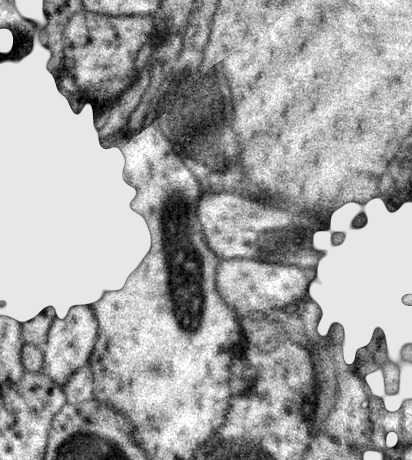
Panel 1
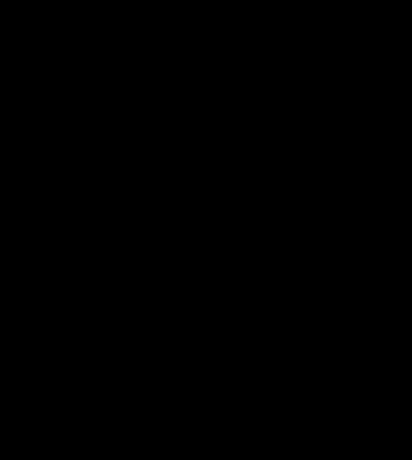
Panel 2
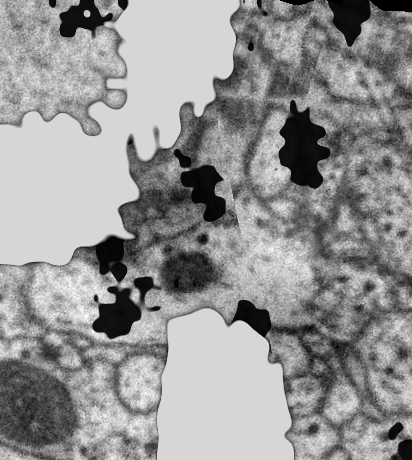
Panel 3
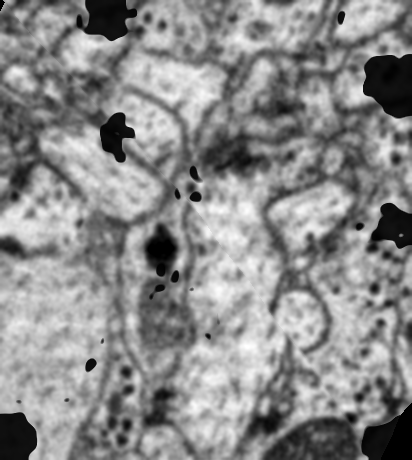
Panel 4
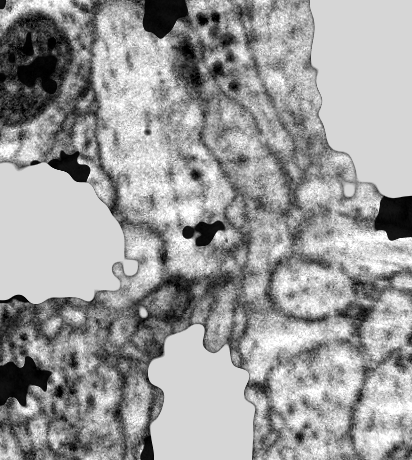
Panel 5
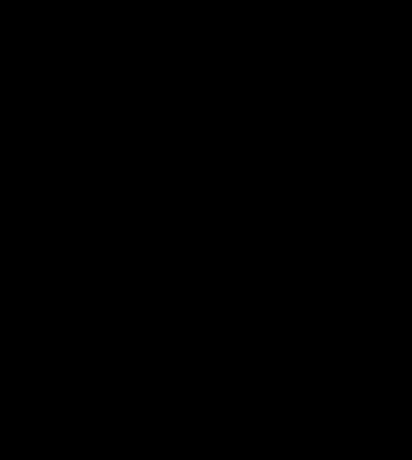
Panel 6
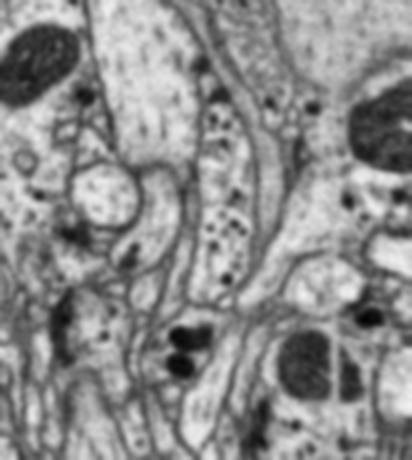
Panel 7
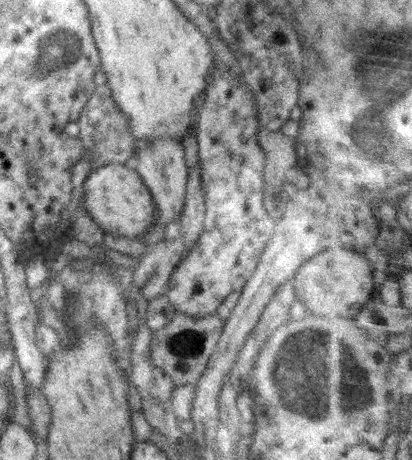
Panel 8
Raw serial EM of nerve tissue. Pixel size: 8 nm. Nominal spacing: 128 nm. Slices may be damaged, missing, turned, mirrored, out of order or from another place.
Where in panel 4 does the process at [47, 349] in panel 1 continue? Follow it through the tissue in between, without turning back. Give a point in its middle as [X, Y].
[297, 219]

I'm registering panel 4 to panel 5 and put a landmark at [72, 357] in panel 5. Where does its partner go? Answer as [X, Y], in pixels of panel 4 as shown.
[373, 164]

